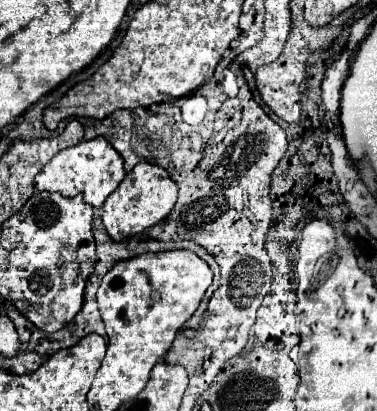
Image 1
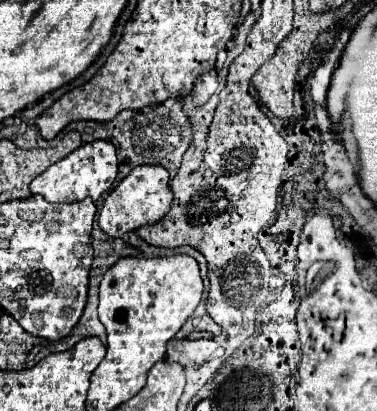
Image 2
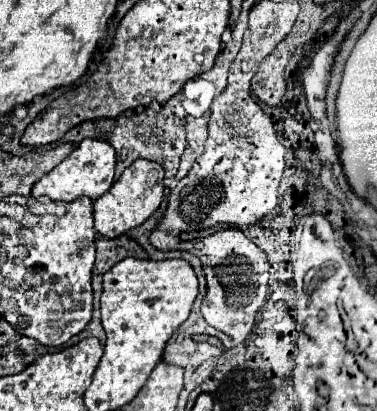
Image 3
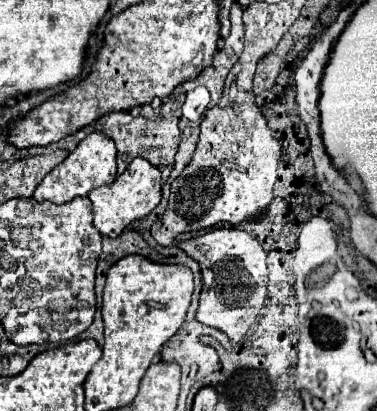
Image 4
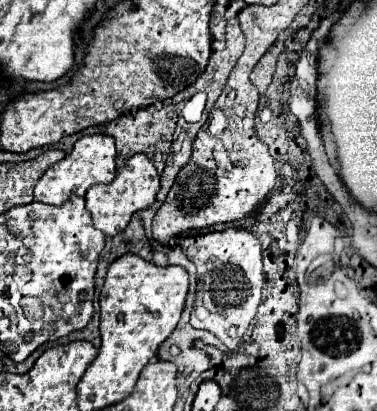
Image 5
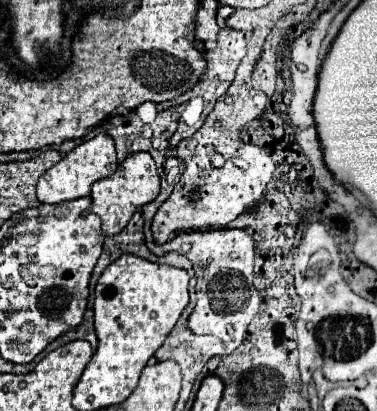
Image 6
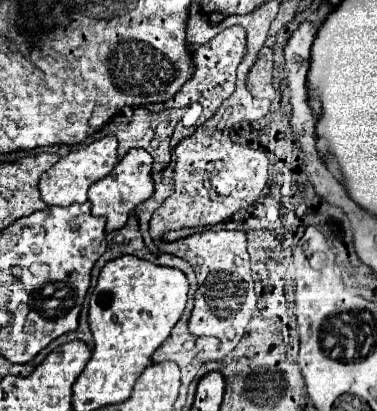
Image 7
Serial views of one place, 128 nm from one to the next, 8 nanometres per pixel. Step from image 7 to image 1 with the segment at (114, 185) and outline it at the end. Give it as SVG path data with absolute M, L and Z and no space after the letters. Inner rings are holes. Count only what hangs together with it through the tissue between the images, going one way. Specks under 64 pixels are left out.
M138 162L132 168L132 172L128 172L126 178L120 182L120 186L106 198L102 206L102 222L108 236L120 242L128 236L140 234L142 230L158 224L174 208L176 196L178 196L178 186L164 168L148 162Z

